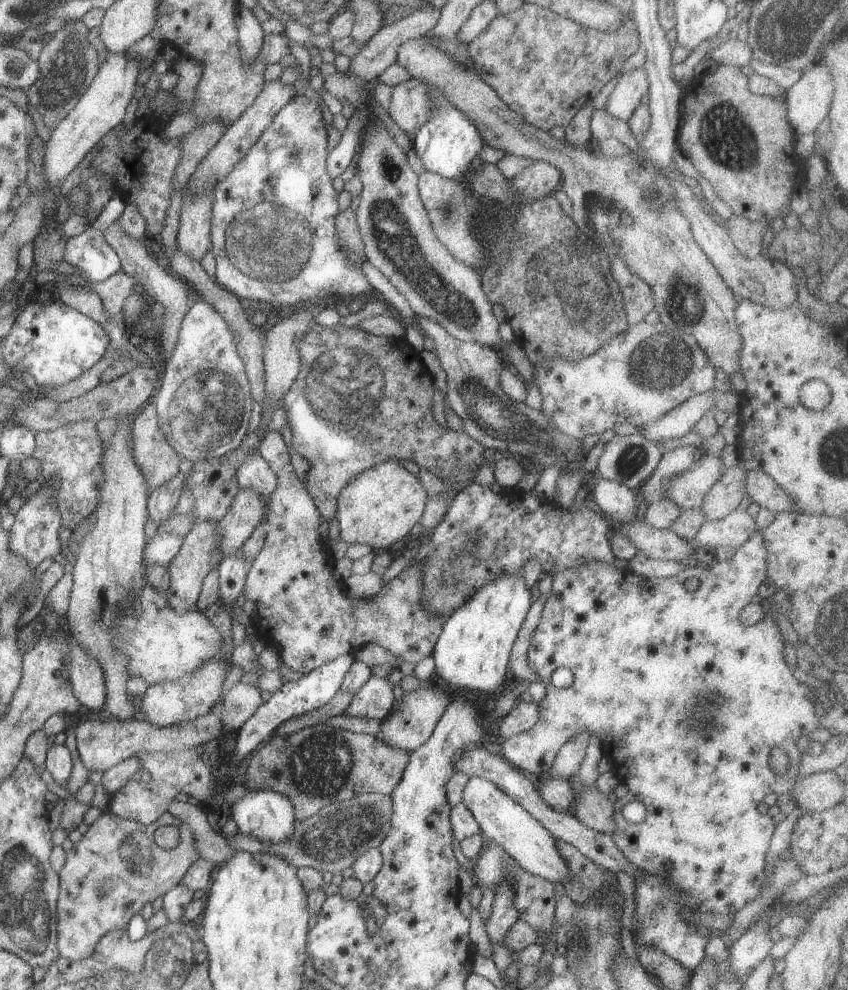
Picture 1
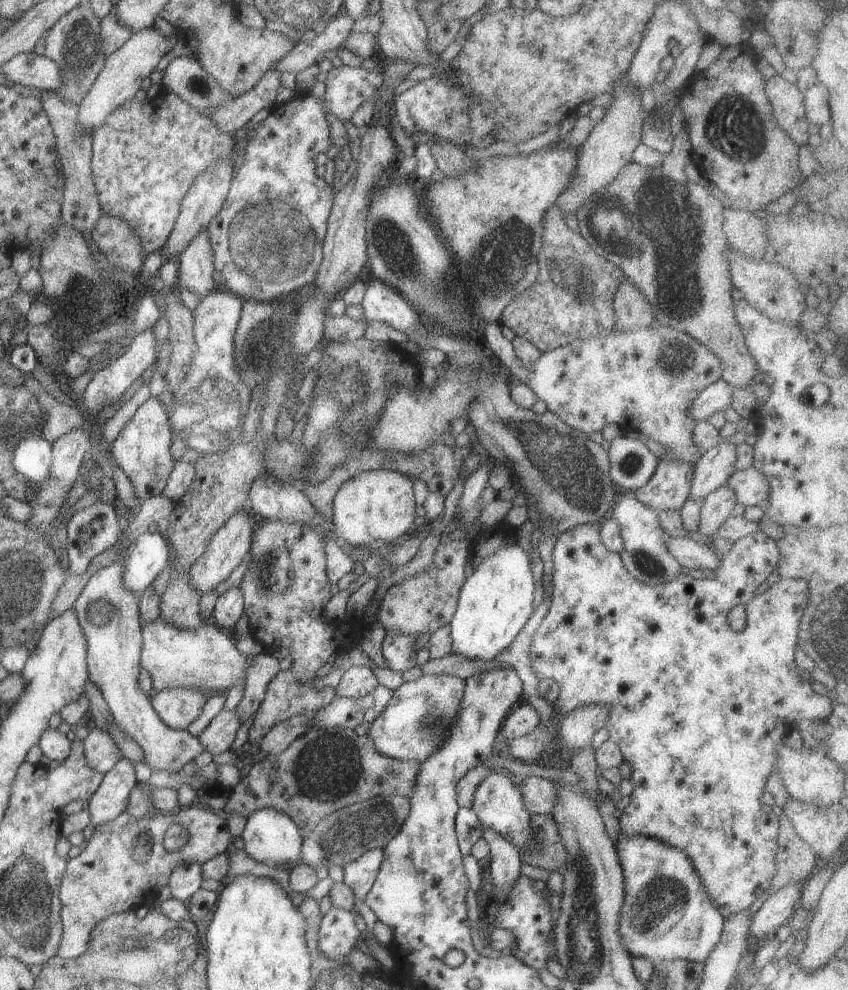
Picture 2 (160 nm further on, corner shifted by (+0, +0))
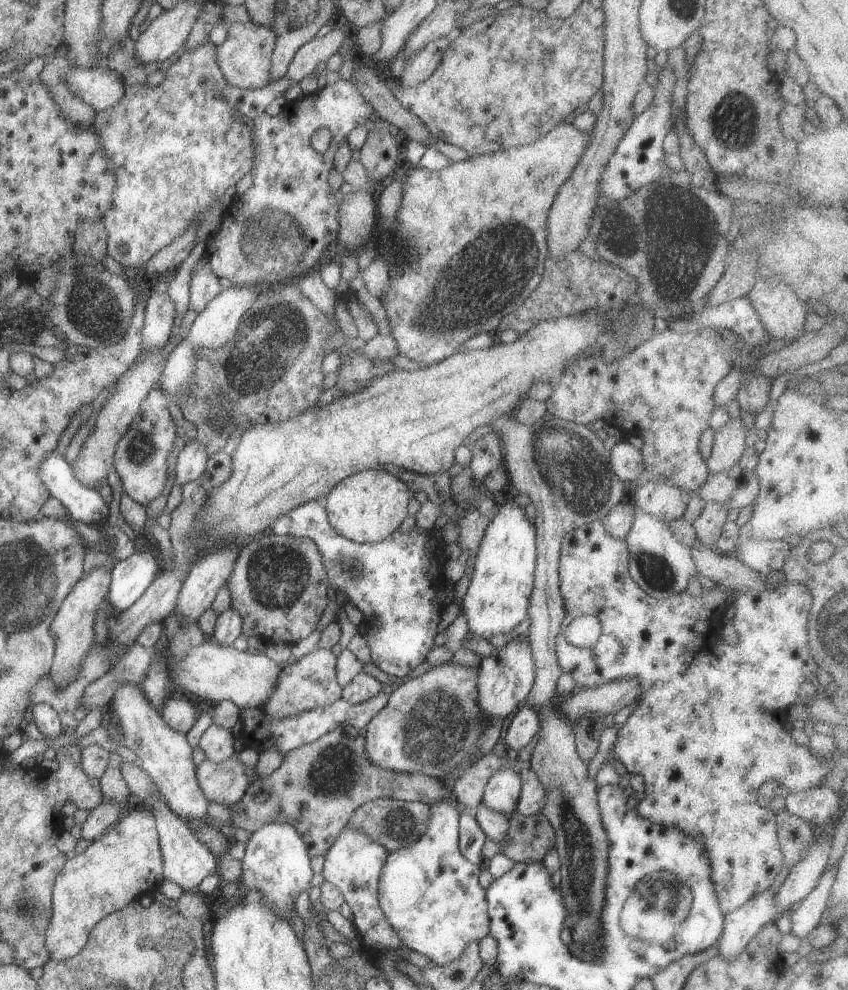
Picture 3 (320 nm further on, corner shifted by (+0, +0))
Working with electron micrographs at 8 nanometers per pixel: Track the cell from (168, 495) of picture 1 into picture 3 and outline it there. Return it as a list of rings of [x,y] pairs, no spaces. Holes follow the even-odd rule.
[[[194,439],[187,443],[177,455],[174,482],[184,486],[200,478],[206,470],[209,456],[207,448],[200,441]]]

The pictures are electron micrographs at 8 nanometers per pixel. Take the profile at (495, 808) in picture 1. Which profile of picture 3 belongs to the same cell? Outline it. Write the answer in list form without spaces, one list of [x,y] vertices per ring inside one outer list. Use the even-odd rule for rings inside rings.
[[[500,767],[486,783],[483,802],[489,809],[506,813],[509,818],[515,808],[521,791],[519,773],[510,767]]]

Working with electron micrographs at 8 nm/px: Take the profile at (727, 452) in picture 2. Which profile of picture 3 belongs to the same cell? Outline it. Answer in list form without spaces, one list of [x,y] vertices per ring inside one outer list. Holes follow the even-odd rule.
[[[741,417],[730,418],[715,431],[714,444],[707,462],[709,474],[729,469],[740,460],[746,442],[746,425]]]

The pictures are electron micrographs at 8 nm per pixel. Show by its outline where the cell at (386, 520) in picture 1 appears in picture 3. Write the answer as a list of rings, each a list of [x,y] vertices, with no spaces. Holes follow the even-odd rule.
[[[366,469],[344,478],[323,500],[329,523],[337,534],[357,543],[377,543],[400,529],[409,513],[412,493],[405,482],[386,470]]]

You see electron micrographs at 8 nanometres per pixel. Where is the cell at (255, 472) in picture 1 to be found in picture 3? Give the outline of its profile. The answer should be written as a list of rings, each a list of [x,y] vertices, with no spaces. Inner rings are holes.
[[[316,500],[300,505],[294,510],[288,512],[286,515],[279,516],[279,518],[276,519],[276,522],[271,526],[270,531],[278,536],[293,536],[296,538],[302,537],[313,540],[316,543],[316,546],[319,548],[324,561],[324,568],[327,572],[327,581],[331,587],[330,590],[334,590],[334,592],[337,590],[338,592],[344,592],[348,598],[348,601],[352,600],[352,604],[354,604],[354,606],[356,606],[356,608],[362,612],[368,631],[366,639],[368,648],[371,650],[371,662],[376,664],[376,666],[378,666],[382,672],[386,672],[386,674],[390,674],[390,676],[402,678],[403,676],[406,676],[410,670],[414,670],[414,668],[416,668],[420,663],[425,662],[426,655],[431,652],[432,646],[434,646],[434,637],[438,634],[438,623],[440,622],[440,616],[442,615],[444,609],[443,605],[439,601],[439,591],[443,586],[444,580],[442,568],[444,569],[444,564],[447,562],[446,556],[444,556],[444,552],[442,552],[442,548],[438,548],[438,550],[431,549],[430,529],[422,530],[422,528],[418,528],[418,526],[415,525],[408,532],[401,532],[400,529],[398,529],[396,532],[392,532],[388,538],[385,538],[377,543],[357,543],[340,536],[340,534],[337,534],[336,530],[334,530],[332,525],[329,523],[328,513],[324,508],[323,501]],[[439,559],[440,563],[443,564],[443,567],[438,570],[438,574],[436,576],[434,575],[435,581],[432,582],[433,576],[430,573],[430,569],[431,567],[439,564]]]

